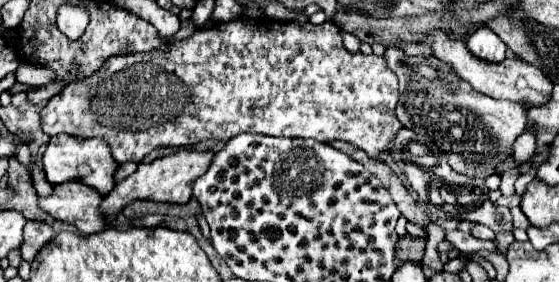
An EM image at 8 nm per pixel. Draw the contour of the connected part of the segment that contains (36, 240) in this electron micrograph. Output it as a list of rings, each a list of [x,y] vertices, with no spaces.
[[[29,220],[25,224],[25,240],[21,244],[21,256],[23,260],[31,262],[35,254],[55,236],[55,230],[51,224],[43,220]]]

